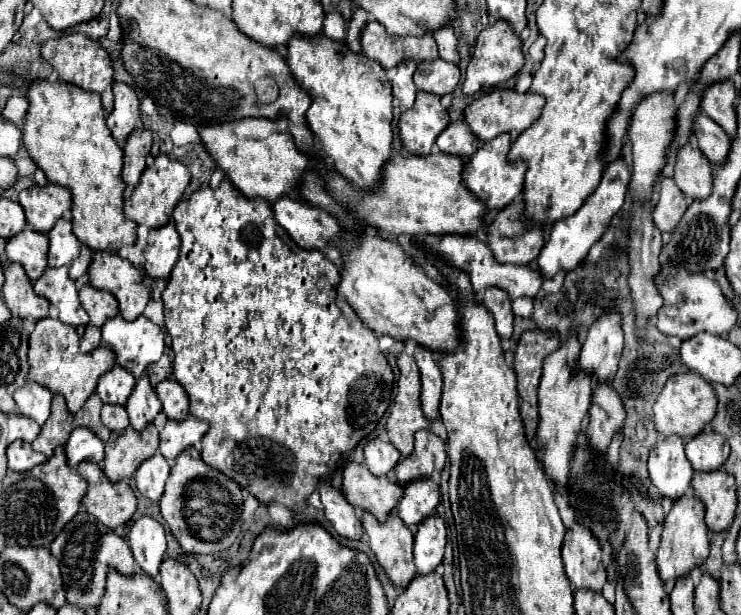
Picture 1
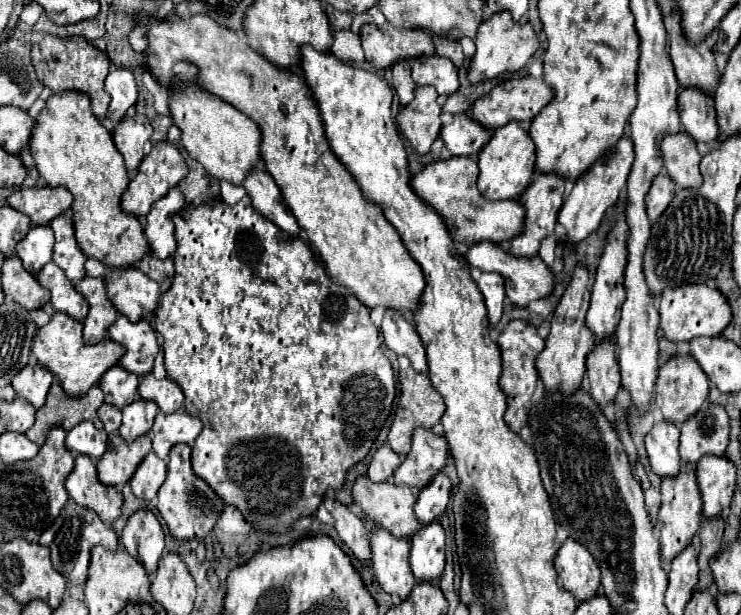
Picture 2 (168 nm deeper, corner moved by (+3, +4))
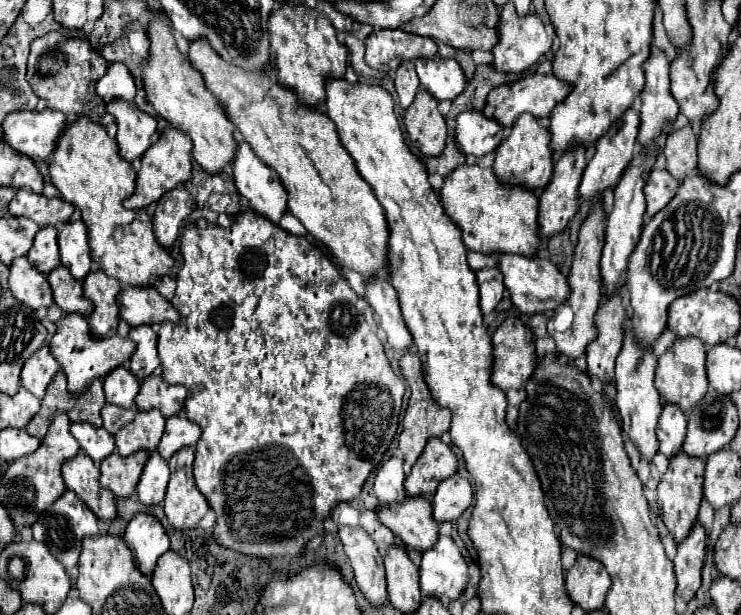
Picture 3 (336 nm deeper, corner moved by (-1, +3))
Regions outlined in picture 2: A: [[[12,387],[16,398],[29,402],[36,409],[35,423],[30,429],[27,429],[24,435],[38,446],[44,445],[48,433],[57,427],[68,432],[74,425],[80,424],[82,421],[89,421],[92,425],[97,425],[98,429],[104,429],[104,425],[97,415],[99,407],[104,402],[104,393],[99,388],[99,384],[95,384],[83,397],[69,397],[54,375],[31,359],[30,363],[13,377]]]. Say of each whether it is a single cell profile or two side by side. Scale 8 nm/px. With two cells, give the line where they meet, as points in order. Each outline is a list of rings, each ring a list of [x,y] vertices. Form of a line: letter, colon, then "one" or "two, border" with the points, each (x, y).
A: two, border (54, 378), (46, 393), (44, 403), (36, 410)

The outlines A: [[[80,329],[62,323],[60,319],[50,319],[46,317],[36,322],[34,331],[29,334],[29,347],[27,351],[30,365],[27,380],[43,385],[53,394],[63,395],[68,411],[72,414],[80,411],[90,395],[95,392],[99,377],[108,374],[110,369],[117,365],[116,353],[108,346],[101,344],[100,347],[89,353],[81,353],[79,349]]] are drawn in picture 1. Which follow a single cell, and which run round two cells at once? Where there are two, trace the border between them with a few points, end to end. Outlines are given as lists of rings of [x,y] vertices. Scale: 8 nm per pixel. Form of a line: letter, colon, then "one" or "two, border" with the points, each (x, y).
A: one

